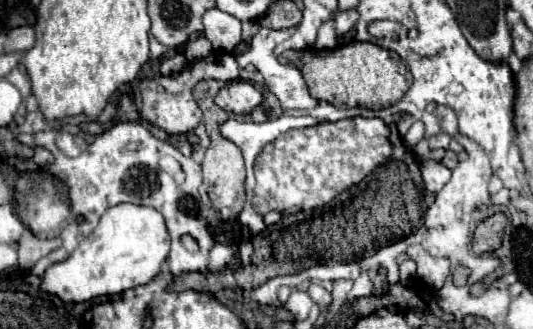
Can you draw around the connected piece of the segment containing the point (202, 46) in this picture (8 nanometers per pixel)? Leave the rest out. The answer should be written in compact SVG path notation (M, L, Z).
M198 36L194 40L190 40L184 48L184 56L188 62L194 62L194 60L202 60L206 58L208 54L212 52L212 44L204 38L204 36Z

